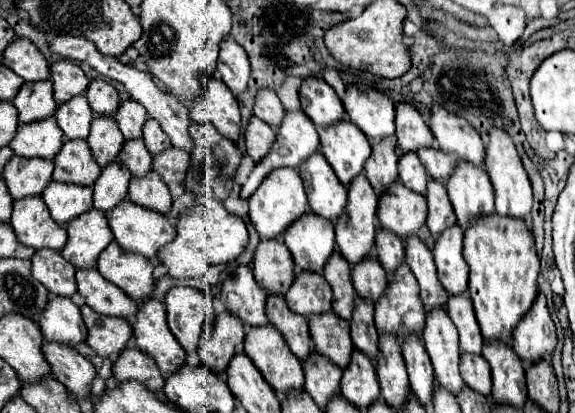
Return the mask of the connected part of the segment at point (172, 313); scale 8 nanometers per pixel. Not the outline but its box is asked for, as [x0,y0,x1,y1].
[164,286,214,352]

